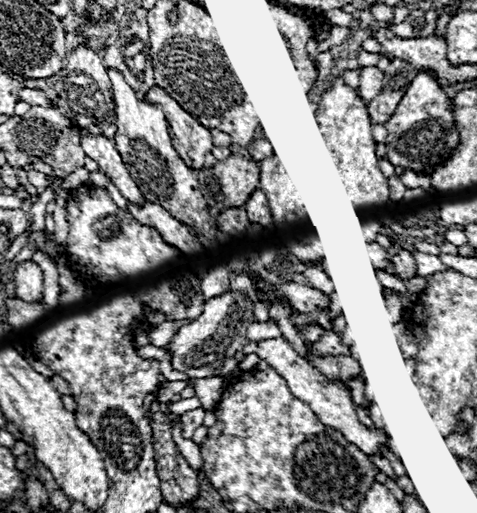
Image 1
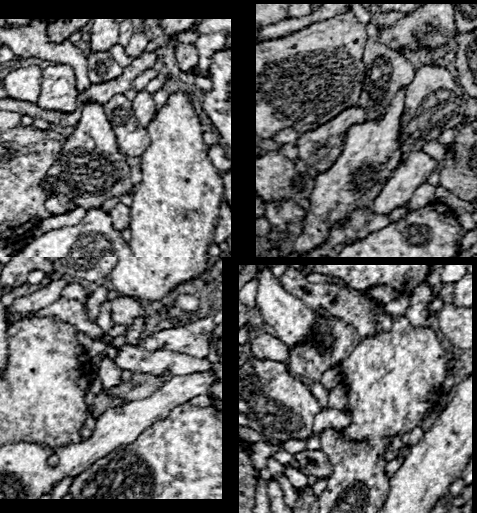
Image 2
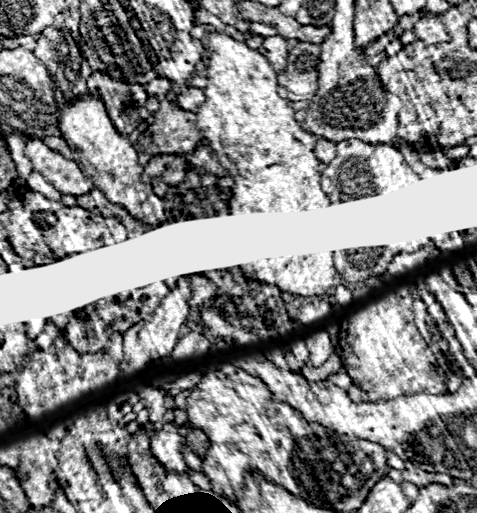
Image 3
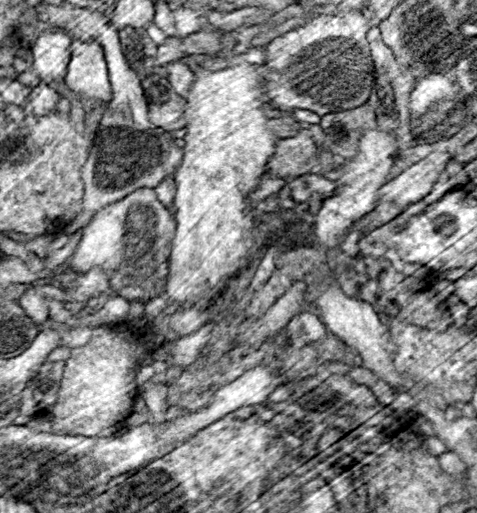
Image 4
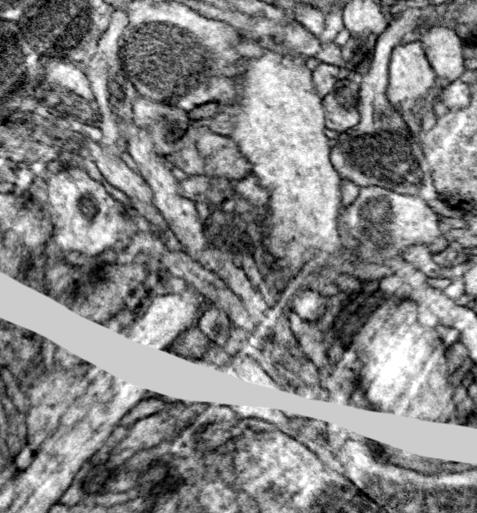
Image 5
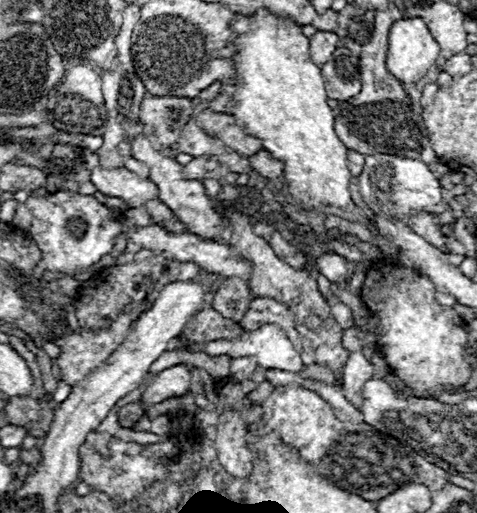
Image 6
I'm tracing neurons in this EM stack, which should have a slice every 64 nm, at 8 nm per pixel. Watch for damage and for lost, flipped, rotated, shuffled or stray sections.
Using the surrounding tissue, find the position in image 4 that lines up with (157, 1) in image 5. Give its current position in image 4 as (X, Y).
(340, 16)

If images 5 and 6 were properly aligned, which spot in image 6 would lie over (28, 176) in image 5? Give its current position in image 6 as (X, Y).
(12, 207)

